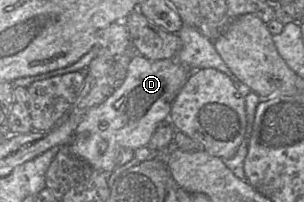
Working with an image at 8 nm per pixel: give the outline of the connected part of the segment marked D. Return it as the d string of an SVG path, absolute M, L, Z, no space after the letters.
M141 54L135 55L128 65L124 81L101 104L92 108L79 123L67 145L69 151L97 171L110 174L116 169L115 157L119 149L128 148L134 151L147 147L158 123L170 119L172 102L190 73L175 59L149 60Z

